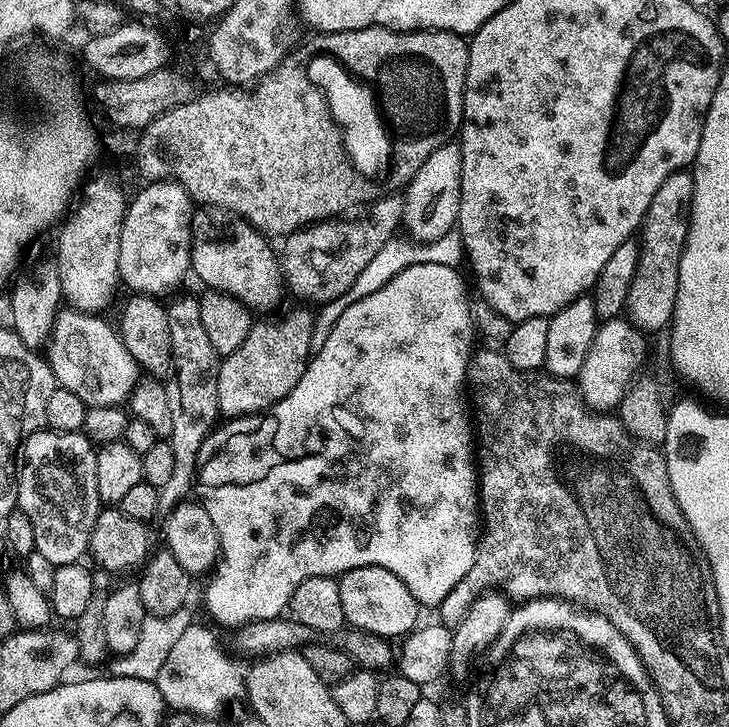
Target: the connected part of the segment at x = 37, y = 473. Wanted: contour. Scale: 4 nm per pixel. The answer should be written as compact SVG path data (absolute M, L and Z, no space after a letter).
M41 429L27 437L22 445L22 463L17 473L17 507L30 519L30 526L33 527L36 552L49 559L52 565L68 565L81 561L88 552L90 534L93 532L94 522L97 521L97 514L102 511L102 505L98 498L98 481L95 475L95 463L97 461L96 448L91 440L82 432L54 432L49 429Z

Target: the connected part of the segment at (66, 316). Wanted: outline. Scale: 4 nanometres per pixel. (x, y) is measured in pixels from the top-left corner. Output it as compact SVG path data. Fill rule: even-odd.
M68 306L60 310L46 344L46 359L57 385L78 394L89 408L123 405L138 379L138 369L130 350L124 348L120 333L103 320L104 316L77 311Z

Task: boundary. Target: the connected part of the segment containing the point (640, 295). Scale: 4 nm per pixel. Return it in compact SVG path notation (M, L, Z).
M681 170L670 174L670 178L666 178L666 182L662 182L662 186L658 186L658 194L654 194L648 212L644 216L642 225L644 240L639 241L640 262L628 295L626 312L636 327L645 333L651 334L651 332L658 331L659 328L667 329L672 323L672 315L676 309L676 299L678 298L679 266L682 262L684 244L688 241L688 222L692 218L692 199L695 196L695 190L696 186L692 180L691 171Z

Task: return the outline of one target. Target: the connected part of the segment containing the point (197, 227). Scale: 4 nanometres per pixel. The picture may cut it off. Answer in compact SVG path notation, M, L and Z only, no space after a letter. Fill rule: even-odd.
M209 207L208 216L192 218L191 275L204 283L205 289L225 292L249 310L272 308L286 292L286 281L278 252L267 244L264 233L257 231L243 217L221 207Z

